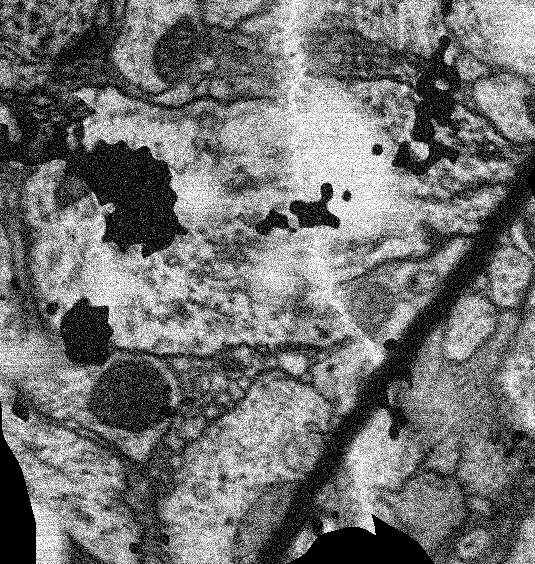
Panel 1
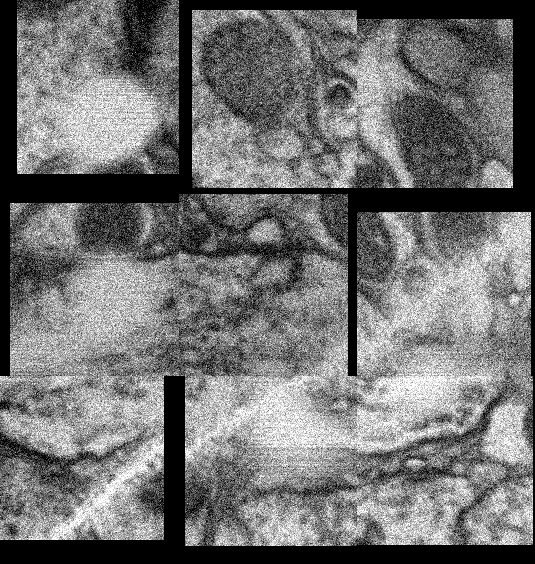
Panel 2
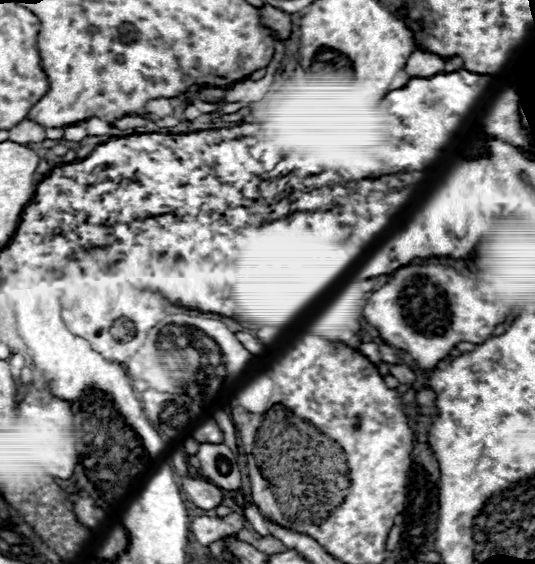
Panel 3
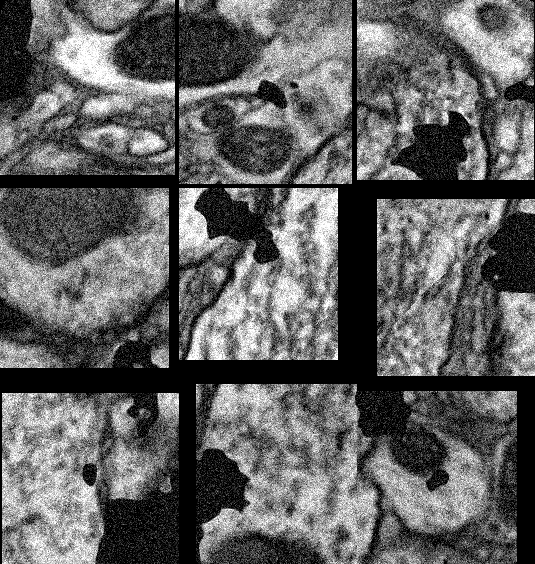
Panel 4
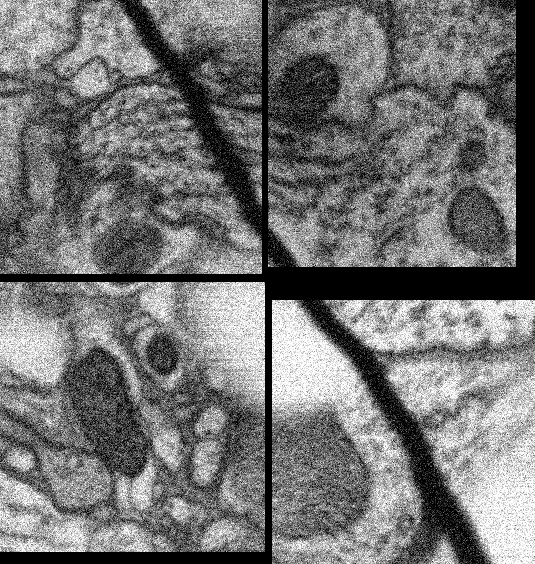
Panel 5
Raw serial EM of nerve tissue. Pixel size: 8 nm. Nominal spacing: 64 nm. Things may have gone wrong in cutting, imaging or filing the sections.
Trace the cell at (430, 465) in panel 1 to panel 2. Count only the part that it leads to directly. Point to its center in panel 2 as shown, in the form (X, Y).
(455, 98)

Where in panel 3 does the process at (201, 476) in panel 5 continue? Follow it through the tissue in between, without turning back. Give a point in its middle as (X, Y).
(217, 463)

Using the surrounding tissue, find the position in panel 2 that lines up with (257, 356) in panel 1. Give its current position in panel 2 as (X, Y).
(223, 242)

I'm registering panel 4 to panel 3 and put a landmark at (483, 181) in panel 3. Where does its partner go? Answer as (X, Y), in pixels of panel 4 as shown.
(210, 551)

